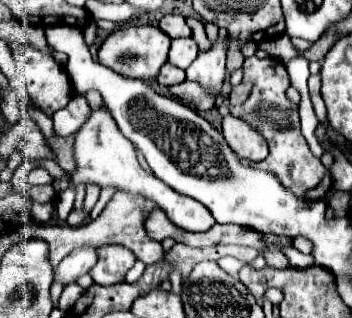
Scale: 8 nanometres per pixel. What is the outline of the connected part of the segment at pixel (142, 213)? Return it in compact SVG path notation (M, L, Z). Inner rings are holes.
M115 193L113 199L107 203L107 207L101 211L101 215L93 221L89 221L87 225L79 225L79 227L69 227L69 225L37 225L37 223L27 223L21 233L23 237L37 237L37 239L43 239L49 243L51 247L51 265L55 267L61 257L69 255L73 249L77 247L99 247L99 245L109 245L109 243L115 243L115 245L123 245L127 249L133 251L133 255L143 261L143 263L157 263L163 259L165 251L161 247L161 243L153 241L147 237L145 233L145 219L149 215L149 211L153 211L157 205L145 197L137 197L137 195L131 195L131 193Z

